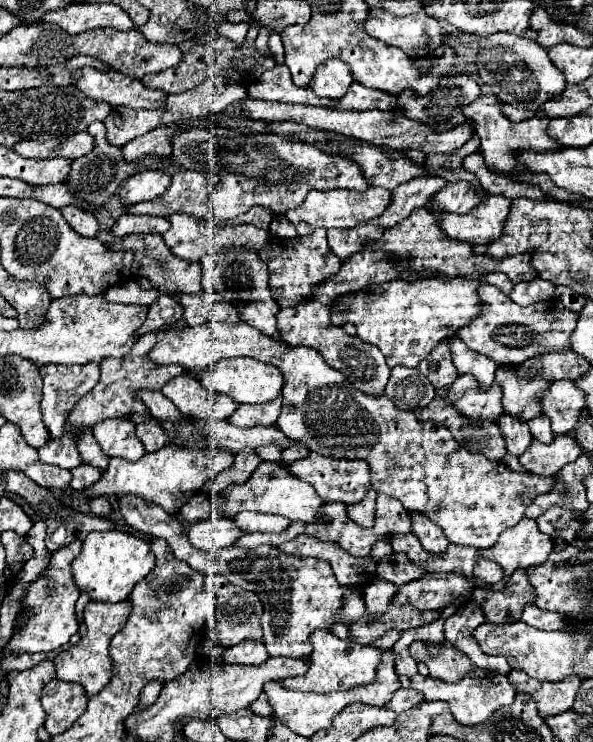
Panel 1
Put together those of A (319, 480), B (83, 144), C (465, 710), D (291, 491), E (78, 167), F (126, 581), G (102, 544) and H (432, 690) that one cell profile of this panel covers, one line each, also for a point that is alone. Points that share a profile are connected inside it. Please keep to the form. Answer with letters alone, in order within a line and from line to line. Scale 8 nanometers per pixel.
A
B
C H
D
E
F G

